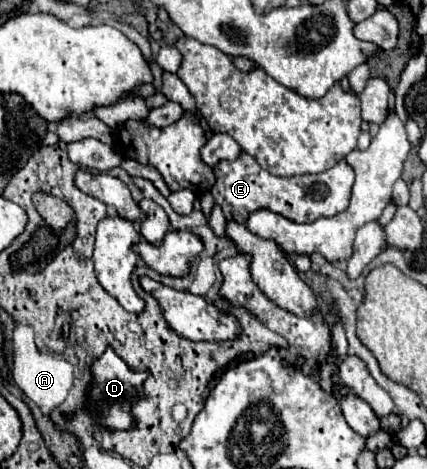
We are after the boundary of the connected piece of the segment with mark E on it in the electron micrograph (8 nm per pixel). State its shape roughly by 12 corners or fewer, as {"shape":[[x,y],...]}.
{"shape":[[241,154],[213,166],[215,202],[245,224],[267,208],[293,222],[349,206],[353,168],[279,178]]}

